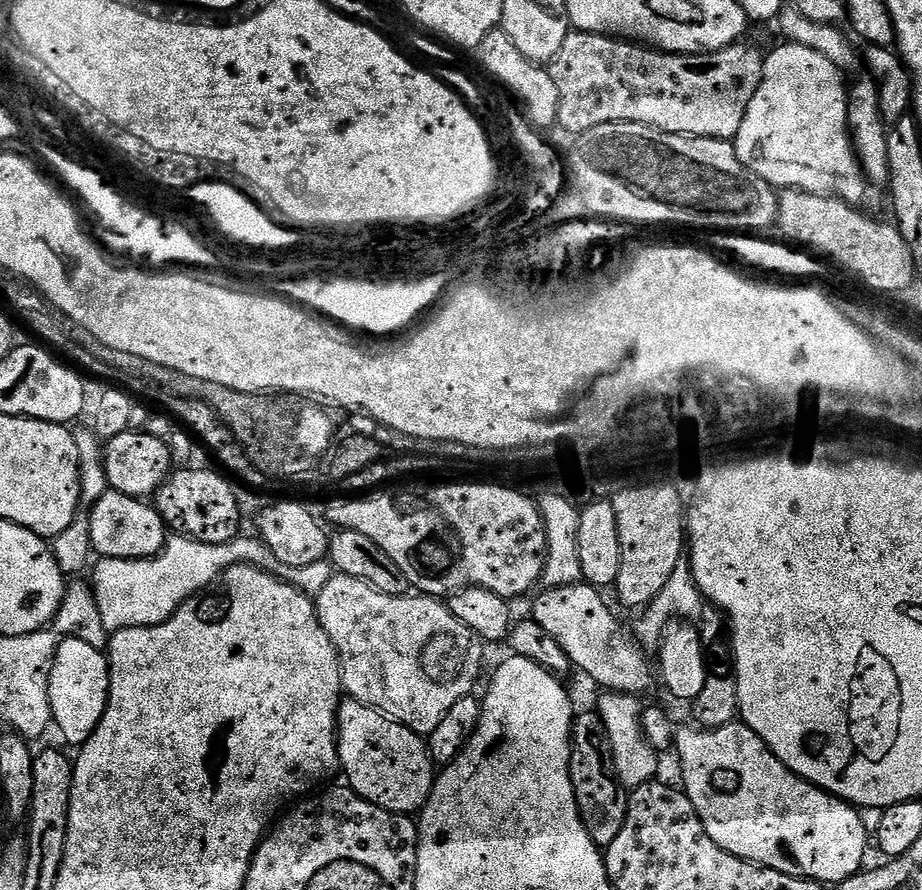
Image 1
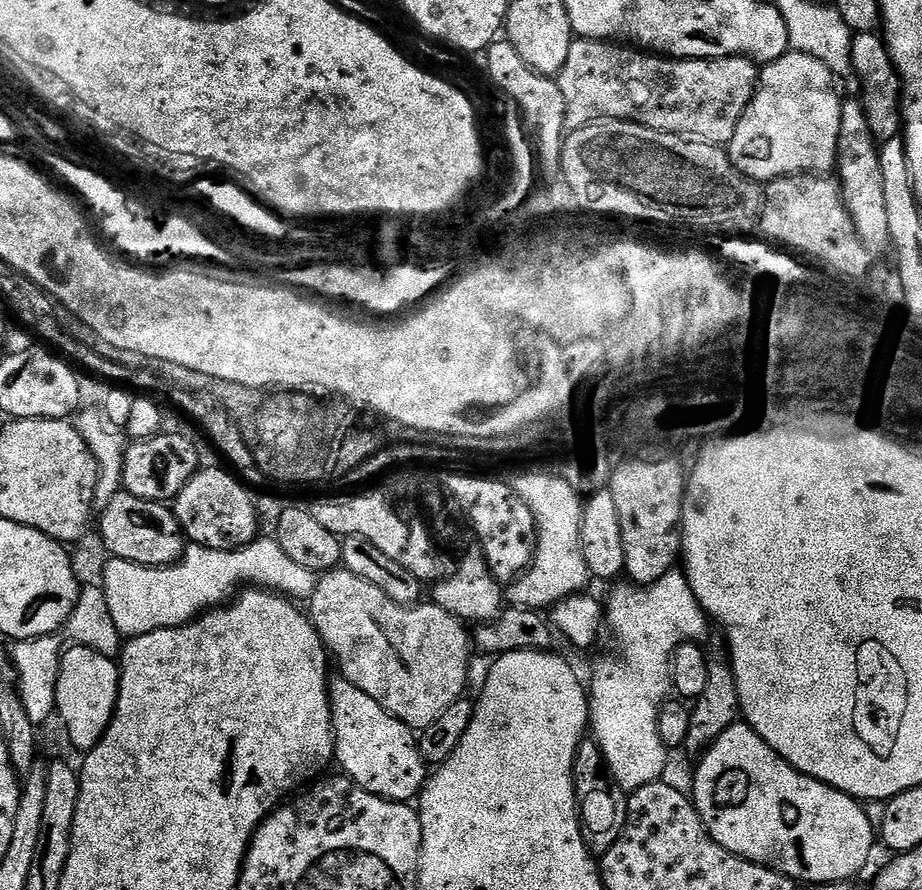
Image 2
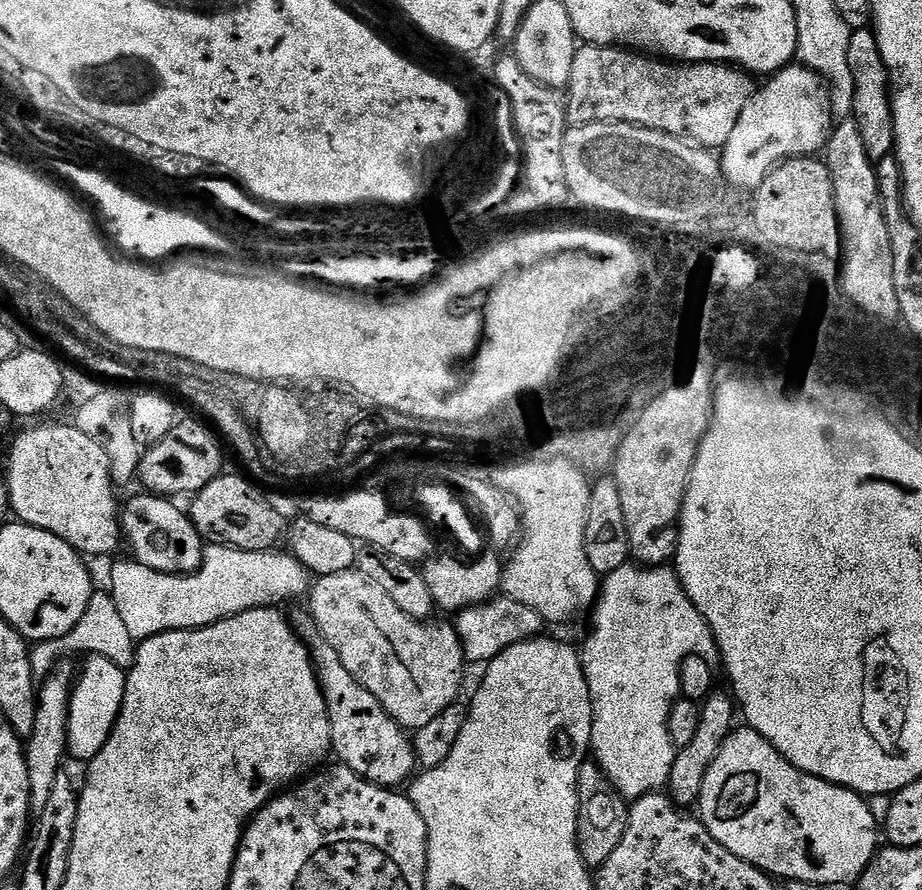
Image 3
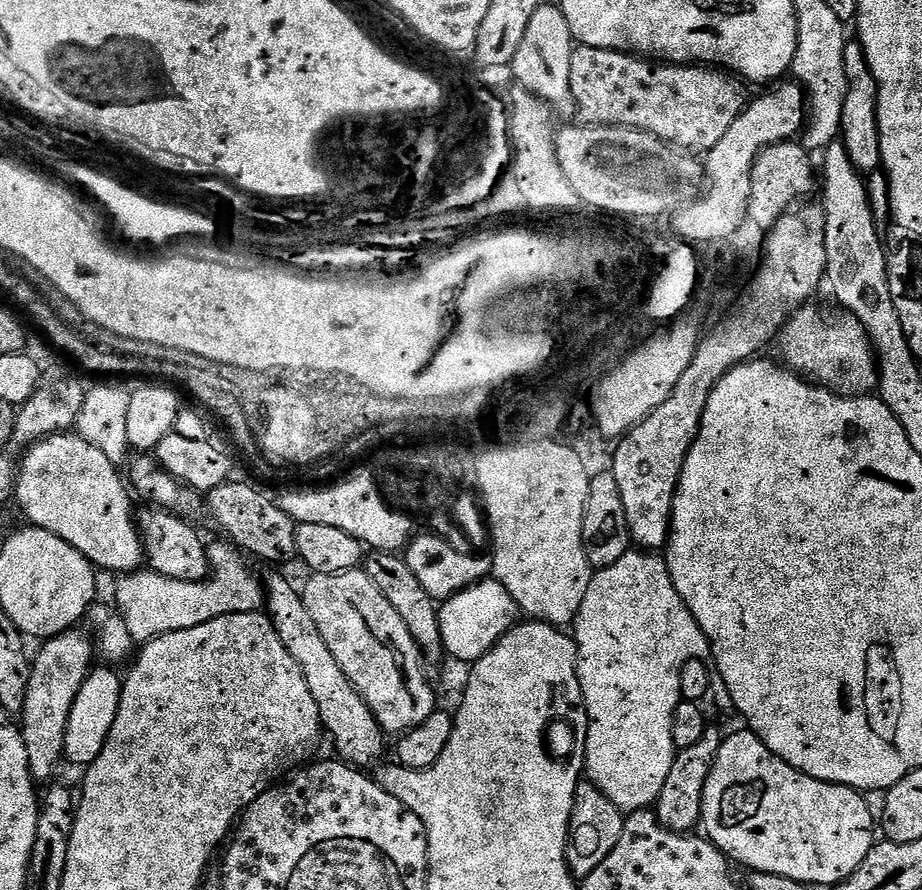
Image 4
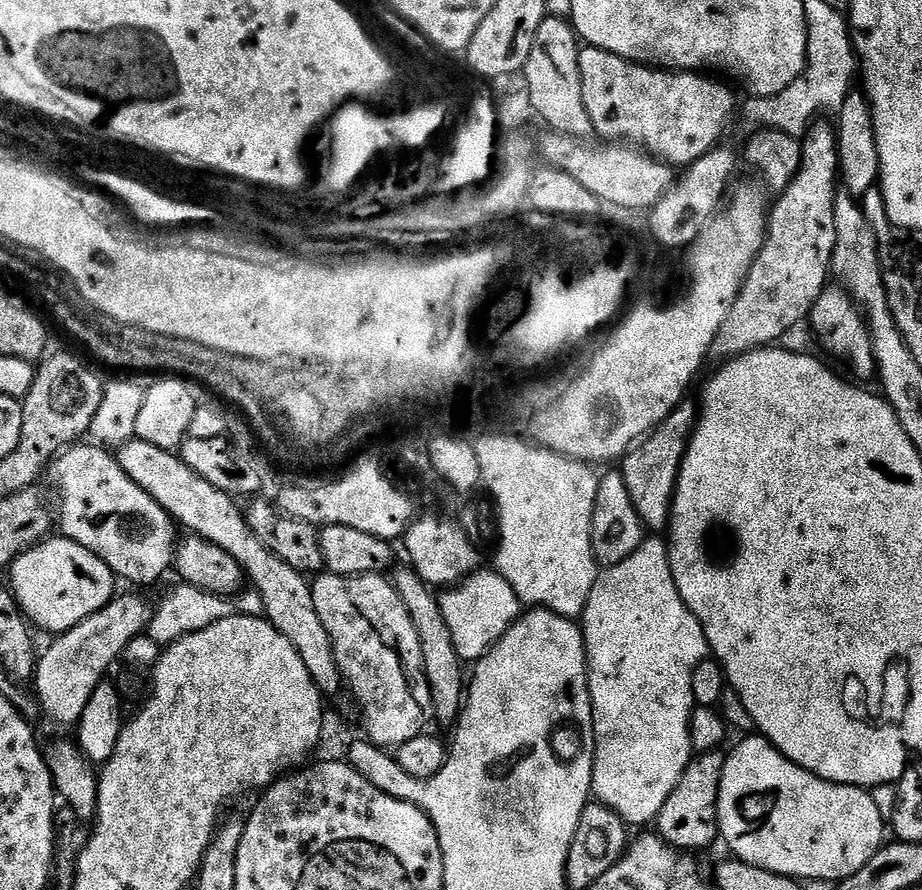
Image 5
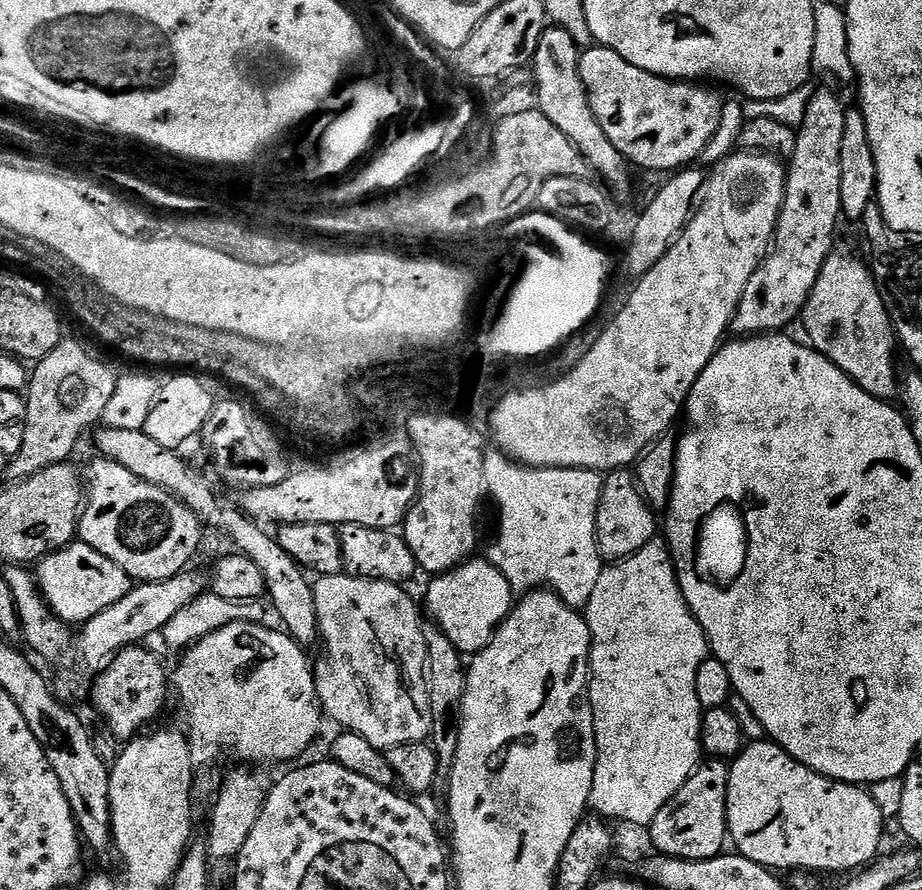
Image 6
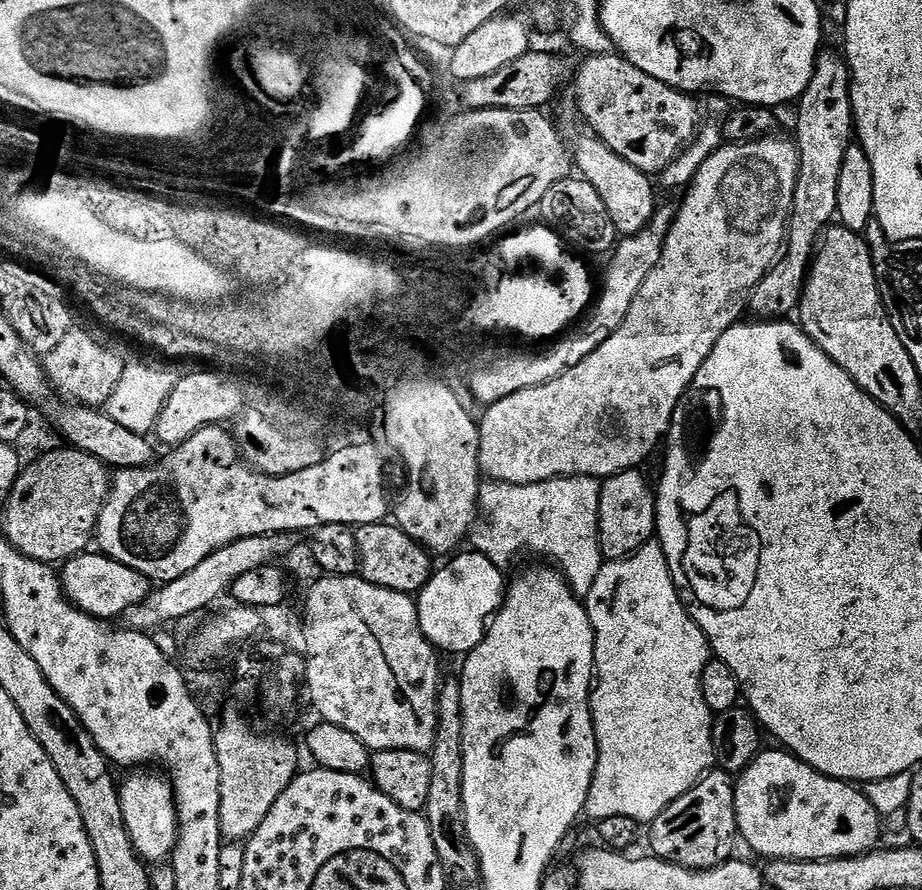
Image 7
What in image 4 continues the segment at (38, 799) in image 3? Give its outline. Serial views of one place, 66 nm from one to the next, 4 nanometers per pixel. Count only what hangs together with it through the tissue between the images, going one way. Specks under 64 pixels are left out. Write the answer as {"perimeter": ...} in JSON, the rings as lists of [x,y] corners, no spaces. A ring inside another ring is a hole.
{"perimeter":[[[71,628],[61,635],[49,637],[40,652],[33,657],[30,686],[22,713],[21,731],[30,758],[32,777],[42,783],[50,779],[58,762],[63,761],[66,734],[68,733],[70,712],[94,661],[94,648],[80,632]]]}

